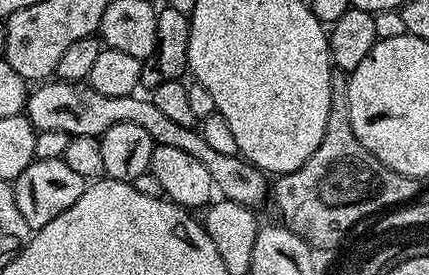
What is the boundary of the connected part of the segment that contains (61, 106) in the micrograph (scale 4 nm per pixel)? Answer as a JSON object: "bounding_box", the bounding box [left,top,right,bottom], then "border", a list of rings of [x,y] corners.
{"bounding_box":[25,78,268,209],"border":[[[55,78],[53,81],[42,81],[38,87],[26,96],[25,116],[34,126],[35,132],[57,129],[60,133],[69,135],[97,135],[101,136],[112,125],[121,123],[135,123],[140,129],[148,132],[148,137],[159,147],[172,145],[176,149],[184,149],[184,153],[192,153],[212,173],[212,181],[217,194],[224,199],[231,199],[240,205],[251,209],[258,209],[262,202],[268,199],[268,179],[258,168],[246,162],[241,155],[225,155],[216,153],[204,141],[201,133],[194,127],[176,125],[161,109],[156,109],[153,98],[141,99],[141,94],[135,93],[124,97],[107,97],[105,93],[96,93],[89,82],[69,83]]]}

